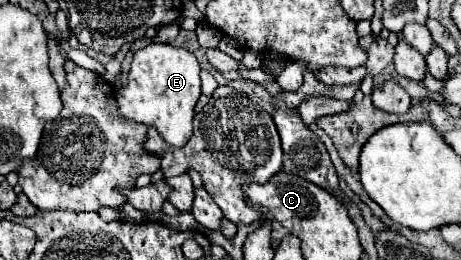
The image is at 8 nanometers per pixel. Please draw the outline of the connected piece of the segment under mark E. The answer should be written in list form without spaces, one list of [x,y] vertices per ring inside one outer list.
[[[150,43],[134,53],[128,83],[116,87],[114,97],[122,119],[156,127],[166,143],[180,149],[192,137],[194,107],[200,99],[200,65],[188,49]]]

